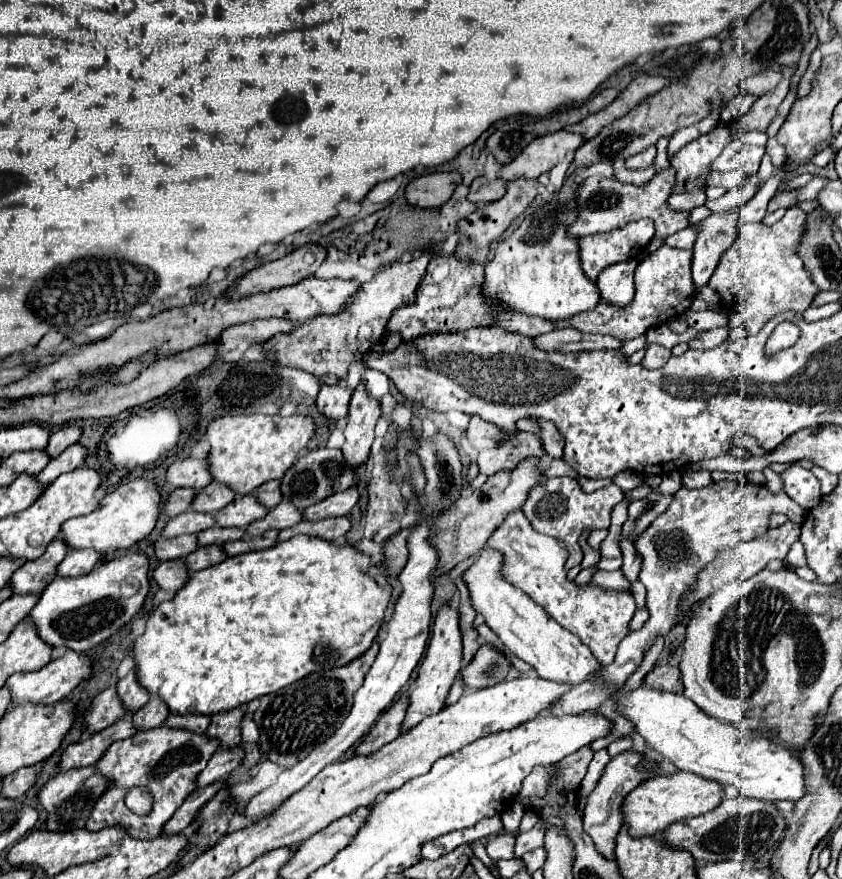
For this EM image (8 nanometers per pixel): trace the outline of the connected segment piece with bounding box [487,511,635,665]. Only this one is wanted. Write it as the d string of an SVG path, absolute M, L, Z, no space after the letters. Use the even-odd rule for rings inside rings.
M521 511L511 513L489 537L487 545L505 555L503 575L507 581L531 595L531 599L535 599L537 605L541 605L561 627L575 633L585 645L591 645L591 653L595 653L597 661L605 661L605 665L613 661L617 645L629 633L629 621L635 615L635 599L631 593L607 593L595 589L591 583L585 589L579 589L575 583L567 581L563 567L567 549L563 541L537 533Z

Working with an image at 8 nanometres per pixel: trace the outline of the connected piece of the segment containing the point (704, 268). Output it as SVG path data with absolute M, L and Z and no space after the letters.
M739 207L729 215L713 213L705 221L701 221L701 233L693 247L693 283L701 287L713 275L721 255L733 245L737 239L737 221Z

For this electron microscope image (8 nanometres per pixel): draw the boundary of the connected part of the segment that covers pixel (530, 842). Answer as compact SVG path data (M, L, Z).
M537 823L531 831L527 833L519 833L517 835L517 843L515 843L515 857L521 857L523 853L543 845L543 839L545 839L545 827L541 823Z

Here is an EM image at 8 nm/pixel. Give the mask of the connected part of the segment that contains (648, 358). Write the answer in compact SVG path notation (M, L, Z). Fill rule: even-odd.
M649 343L647 349L645 349L645 357L641 361L643 367L647 369L661 369L671 357L671 351L663 345L657 345L657 343Z

